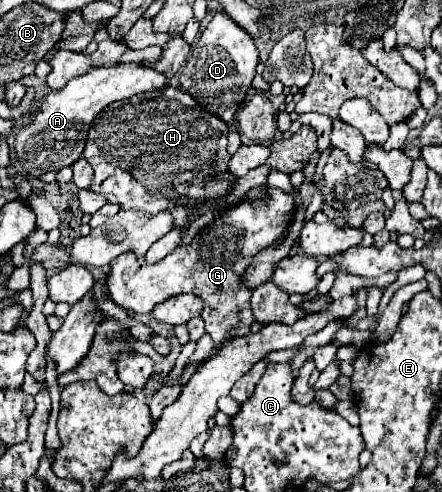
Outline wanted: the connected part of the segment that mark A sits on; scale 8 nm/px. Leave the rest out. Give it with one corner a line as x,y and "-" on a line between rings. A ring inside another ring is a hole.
118,63
114,67
96,67
74,77
64,89
52,91
44,97
40,109
34,113
30,127
24,127
16,137
16,159
24,165
24,173
40,177
46,171
60,171
82,157
88,129
94,117
110,103
134,97
138,93
164,89
168,77
152,67
140,63

